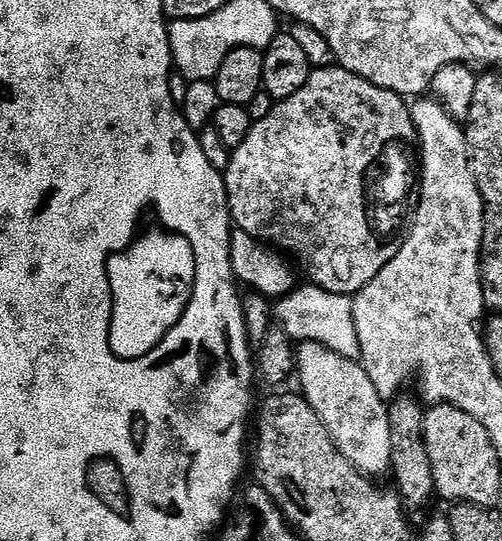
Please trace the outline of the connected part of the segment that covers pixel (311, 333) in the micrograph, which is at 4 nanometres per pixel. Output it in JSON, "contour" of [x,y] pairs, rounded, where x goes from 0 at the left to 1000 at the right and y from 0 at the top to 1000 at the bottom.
{"contour":[[[608,521],[550,556],[548,591],[588,632],[635,632],[651,640],[651,647],[683,654],[683,662],[717,667],[715,616],[707,610],[703,558],[693,547],[653,540],[633,525]]]}

